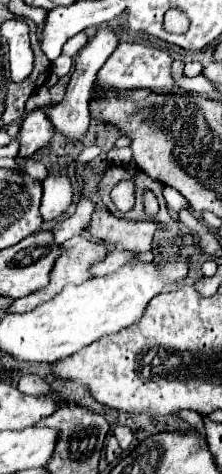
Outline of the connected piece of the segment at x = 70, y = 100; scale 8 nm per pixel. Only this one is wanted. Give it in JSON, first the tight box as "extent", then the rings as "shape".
{"extent":[25,29,119,143],"shape":[[[99,29],[97,35],[83,47],[83,51],[79,53],[77,61],[75,61],[75,67],[73,67],[73,73],[71,73],[71,79],[69,79],[69,85],[65,89],[65,97],[61,103],[57,105],[51,104],[49,88],[46,85],[42,85],[36,92],[34,92],[26,102],[25,113],[29,113],[37,107],[45,107],[45,113],[47,117],[51,119],[51,123],[57,127],[57,131],[61,131],[69,143],[81,143],[87,135],[87,129],[89,129],[89,99],[91,99],[91,85],[95,81],[95,75],[97,75],[97,69],[101,69],[101,65],[107,61],[109,53],[113,53],[113,49],[119,45],[119,37],[109,31],[109,29]]]}

